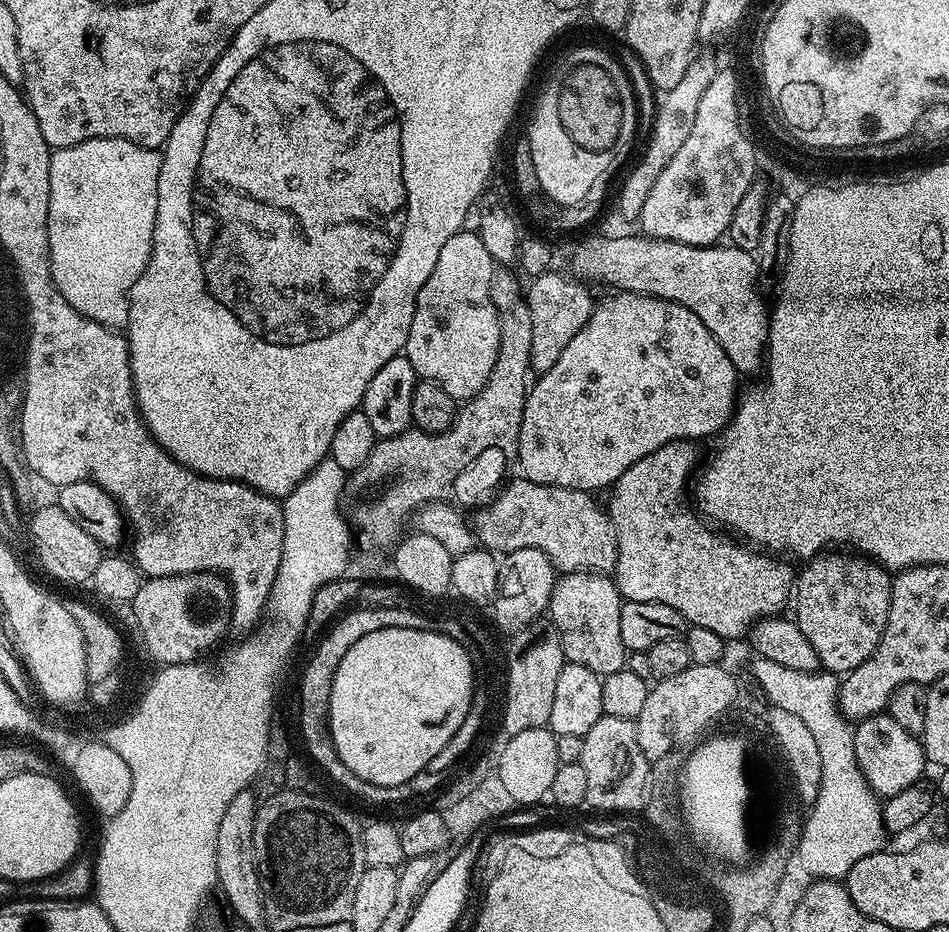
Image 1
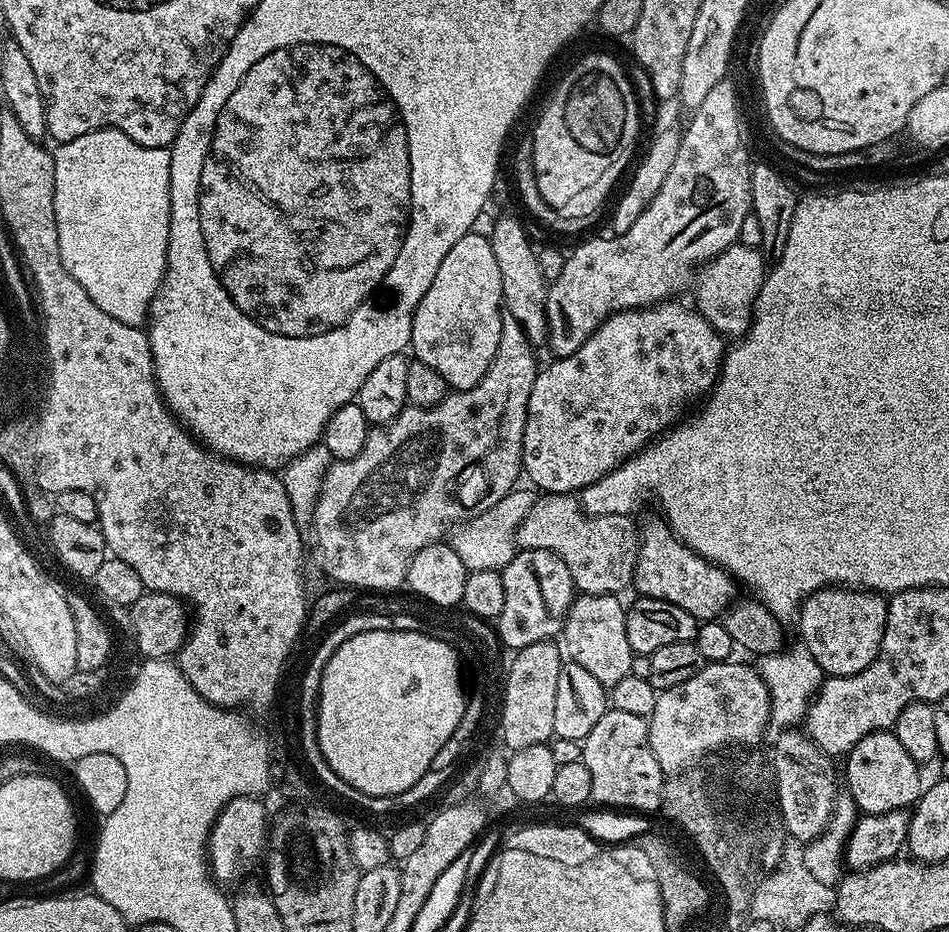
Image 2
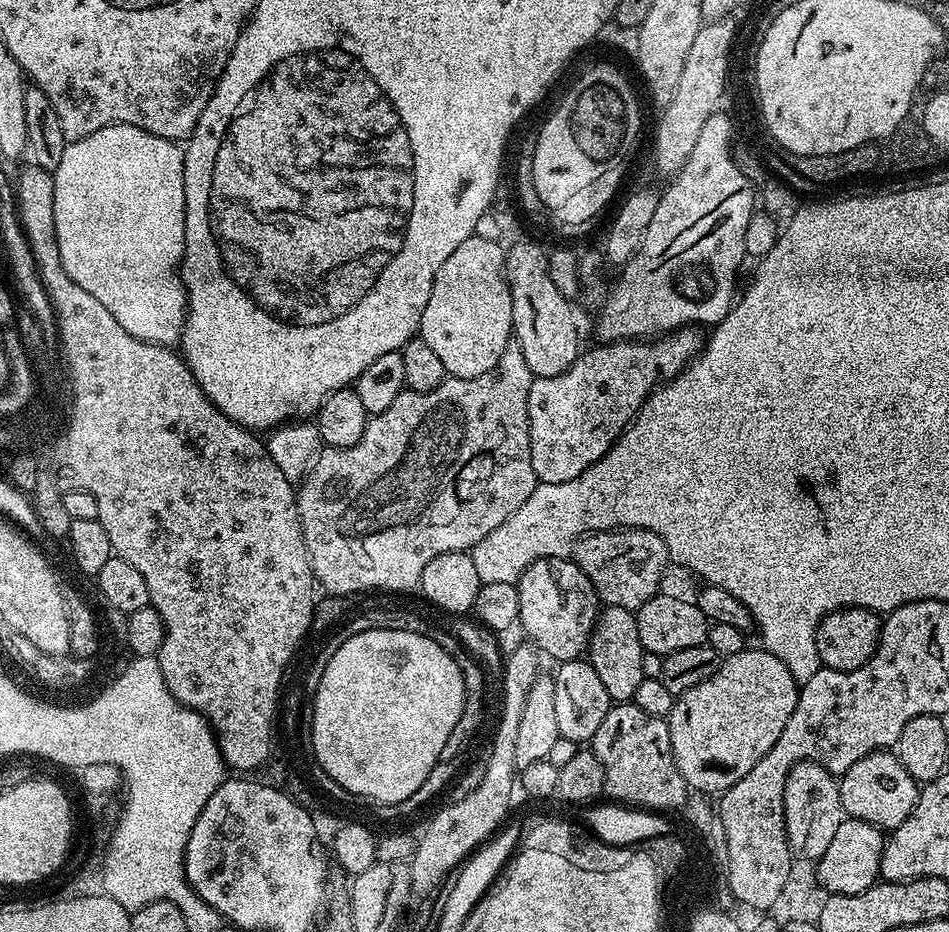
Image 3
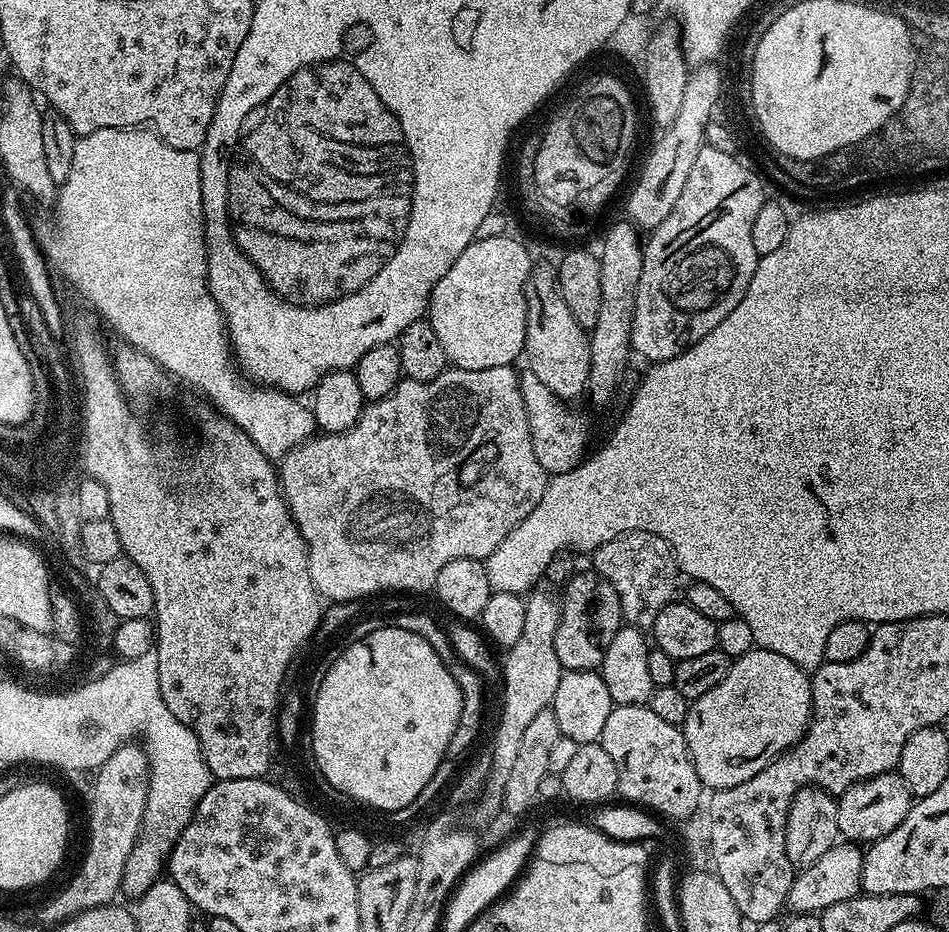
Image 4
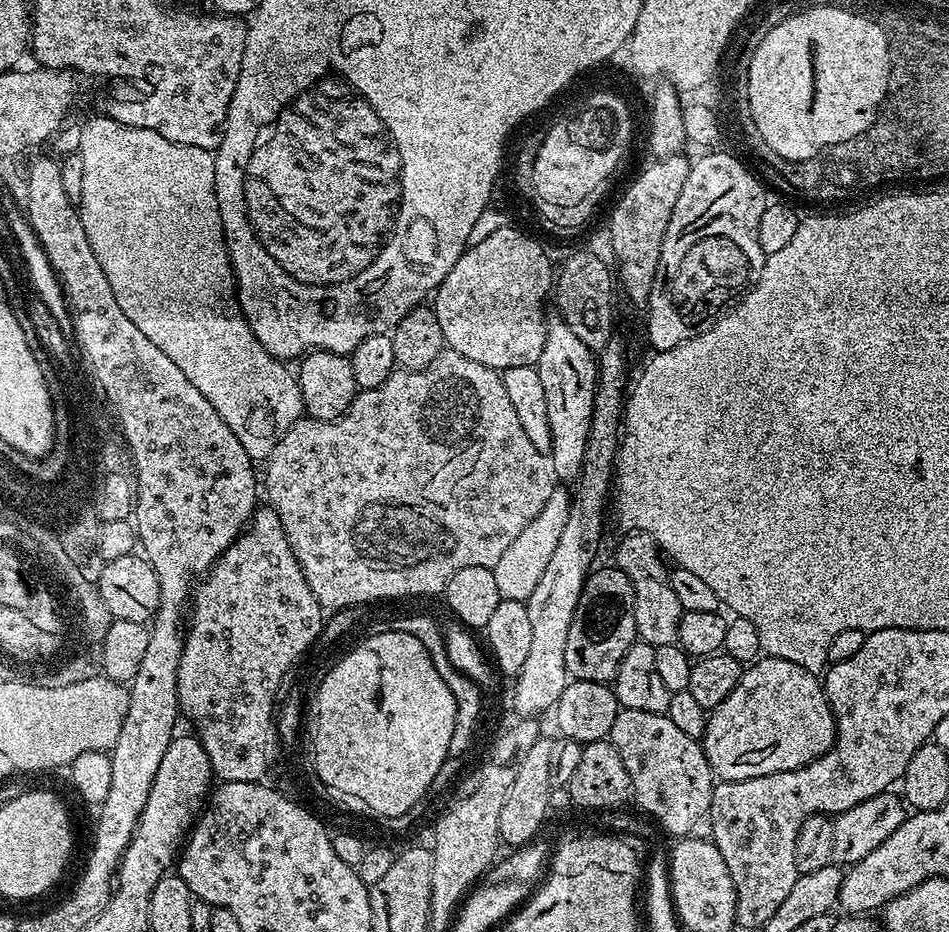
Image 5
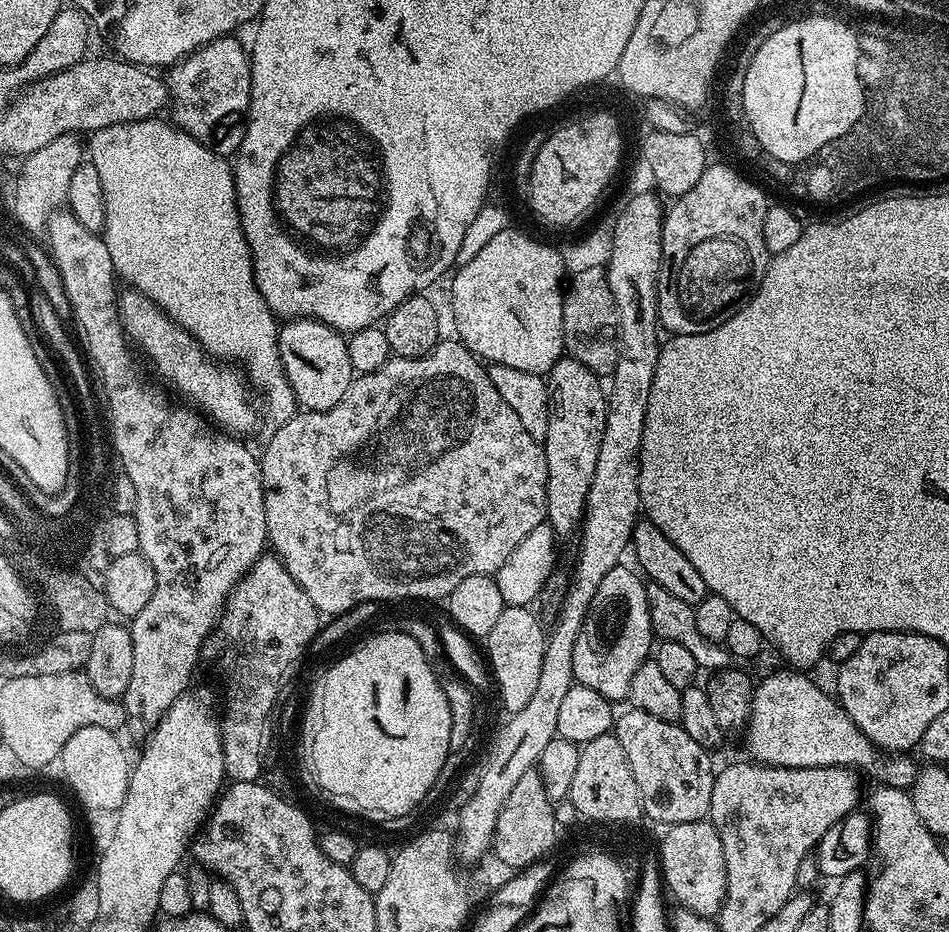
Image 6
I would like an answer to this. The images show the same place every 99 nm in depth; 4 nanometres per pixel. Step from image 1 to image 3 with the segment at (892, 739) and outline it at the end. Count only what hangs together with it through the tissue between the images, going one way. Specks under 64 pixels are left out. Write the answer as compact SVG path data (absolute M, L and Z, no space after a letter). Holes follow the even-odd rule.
M892 750L871 752L866 754L866 758L858 758L858 762L854 762L854 766L850 766L850 770L846 770L846 774L839 777L838 783L845 817L870 822L881 830L891 830L906 822L906 818L914 810L916 799L920 796L916 780L910 778L910 774L906 774L906 766L902 766L902 762Z

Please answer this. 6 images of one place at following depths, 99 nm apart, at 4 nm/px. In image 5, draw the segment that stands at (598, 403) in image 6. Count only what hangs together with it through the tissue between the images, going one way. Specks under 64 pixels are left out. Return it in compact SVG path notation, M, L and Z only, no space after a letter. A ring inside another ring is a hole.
M559 318L549 319L544 329L542 354L535 364L536 376L546 402L546 418L550 426L552 475L557 481L575 481L580 475L586 454L586 438L590 438L590 418L596 393L597 357Z

